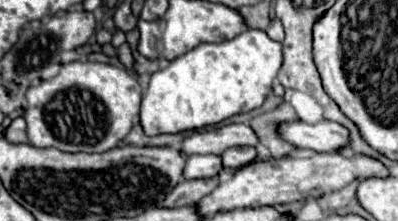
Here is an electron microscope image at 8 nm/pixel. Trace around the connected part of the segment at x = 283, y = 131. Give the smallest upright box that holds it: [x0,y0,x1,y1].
[277,121,349,153]

